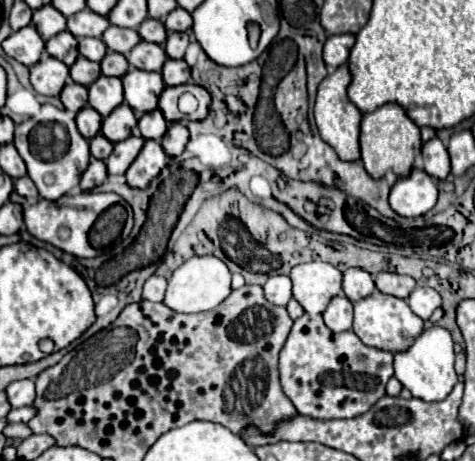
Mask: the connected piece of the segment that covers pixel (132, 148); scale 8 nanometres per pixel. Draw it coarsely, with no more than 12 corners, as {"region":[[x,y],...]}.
{"region":[[130,135],[114,143],[104,161],[110,175],[124,175],[144,139]]}

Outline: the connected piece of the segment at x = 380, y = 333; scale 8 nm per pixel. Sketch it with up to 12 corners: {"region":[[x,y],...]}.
{"region":[[378,289],[354,303],[362,343],[404,351],[424,321]]}

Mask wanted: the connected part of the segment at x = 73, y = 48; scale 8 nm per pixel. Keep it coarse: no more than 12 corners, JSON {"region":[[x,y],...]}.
{"region":[[70,31],[46,41],[46,51],[70,67],[78,41]]}

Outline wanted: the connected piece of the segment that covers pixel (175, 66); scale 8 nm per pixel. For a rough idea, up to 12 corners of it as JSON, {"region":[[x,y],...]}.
{"region":[[168,59],[162,67],[166,85],[190,81],[186,61]]}

